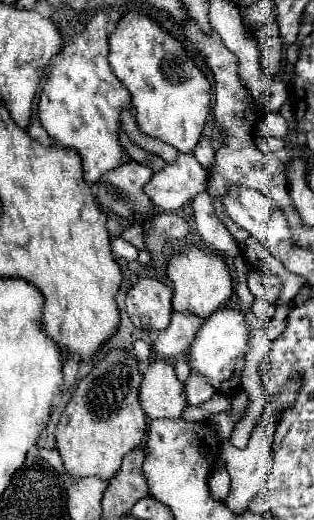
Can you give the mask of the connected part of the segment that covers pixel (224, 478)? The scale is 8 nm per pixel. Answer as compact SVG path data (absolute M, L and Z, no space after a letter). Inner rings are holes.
M220 468L212 472L209 478L209 489L216 501L224 501L230 490L230 475L226 468Z

